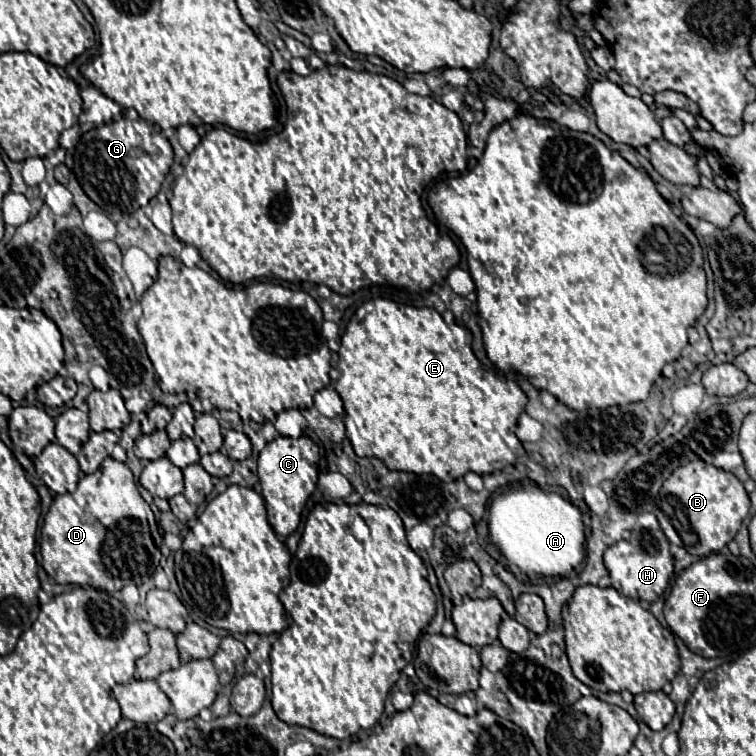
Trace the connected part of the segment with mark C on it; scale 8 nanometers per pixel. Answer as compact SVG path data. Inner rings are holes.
M279 436L261 450L259 482L267 504L269 524L277 534L289 536L297 530L301 522L301 512L317 484L317 464L319 464L319 446L307 436L301 436L297 440L289 436Z

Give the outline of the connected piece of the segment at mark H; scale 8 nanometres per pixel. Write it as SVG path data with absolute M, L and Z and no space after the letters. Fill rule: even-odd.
M663 538L659 540L657 554L649 554L641 546L621 540L613 546L609 546L605 550L603 558L605 558L605 566L607 566L611 580L613 580L613 588L633 600L647 600L647 602L659 600L661 594L665 592L665 588L669 586L669 578L673 576L673 556L669 552L667 540L663 540Z

